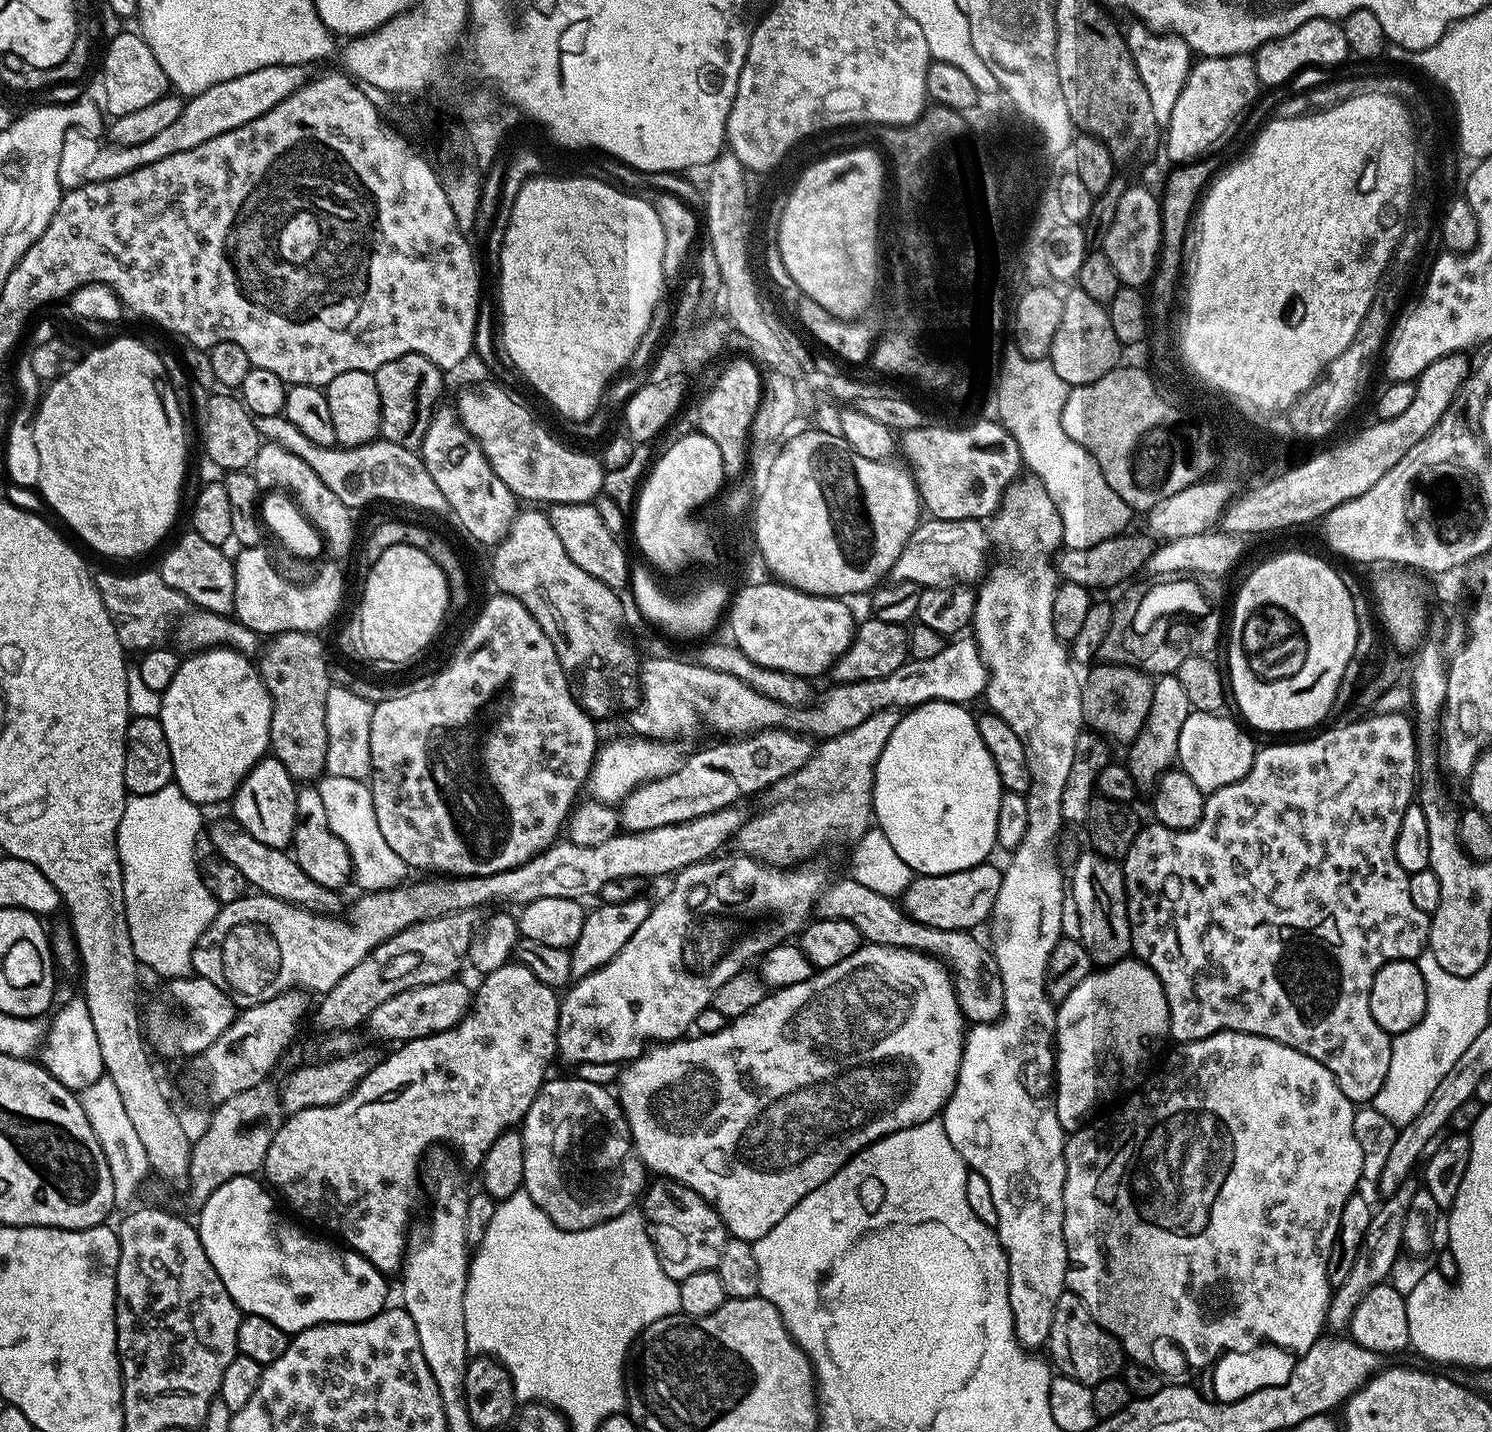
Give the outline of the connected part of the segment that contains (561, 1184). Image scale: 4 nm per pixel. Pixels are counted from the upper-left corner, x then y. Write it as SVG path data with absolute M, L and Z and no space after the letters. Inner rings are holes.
M569 1078L569 1080L552 1079L545 1079L544 1085L540 1087L539 1094L534 1098L530 1110L522 1121L522 1135L524 1138L524 1182L522 1188L523 1191L530 1194L530 1198L534 1203L560 1228L566 1229L567 1232L586 1230L615 1216L621 1216L621 1214L629 1211L635 1205L632 1204L635 1200L637 1203L641 1199L642 1193L646 1188L646 1179L644 1180L646 1169L640 1163L640 1157L636 1155L632 1147L632 1137L628 1135L628 1123L624 1117L624 1110L620 1107L620 1101L613 1093L612 1096L608 1093L611 1091L605 1085L575 1078Z

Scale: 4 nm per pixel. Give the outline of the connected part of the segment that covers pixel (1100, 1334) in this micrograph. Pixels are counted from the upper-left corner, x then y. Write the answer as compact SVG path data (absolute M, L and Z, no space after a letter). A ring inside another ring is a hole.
M1071 1290L1064 1291L1054 1306L1046 1352L1059 1375L1069 1376L1089 1386L1117 1379L1126 1364L1126 1353L1120 1347L1120 1341L1092 1317L1086 1302L1082 1302L1079 1294Z

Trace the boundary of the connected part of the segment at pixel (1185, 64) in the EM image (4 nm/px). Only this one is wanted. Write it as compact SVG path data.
M1129 23L1128 33L1123 33L1124 47L1127 49L1140 81L1144 84L1146 94L1150 98L1150 106L1154 106L1154 118L1157 122L1166 122L1174 102L1188 77L1188 71L1194 63L1194 53L1182 38L1167 32L1154 32L1145 24Z

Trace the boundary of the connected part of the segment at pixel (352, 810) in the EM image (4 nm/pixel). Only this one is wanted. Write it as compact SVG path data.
M325 775L318 787L322 794L322 806L326 806L326 818L330 830L346 842L346 850L352 855L352 876L356 884L365 893L391 890L401 883L404 875L410 872L407 864L386 842L381 827L378 826L378 814L374 810L372 789L365 781L354 778L338 778Z

